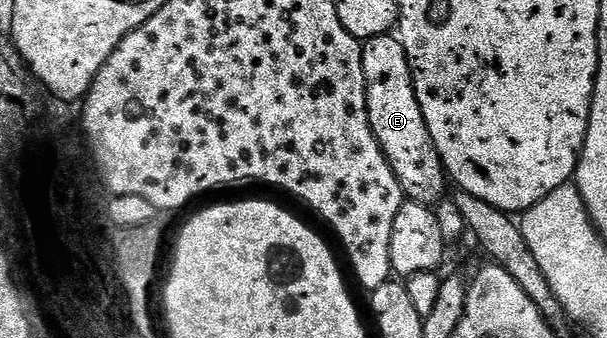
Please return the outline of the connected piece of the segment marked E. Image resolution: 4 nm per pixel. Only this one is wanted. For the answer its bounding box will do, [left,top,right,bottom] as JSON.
[362,33,446,204]

